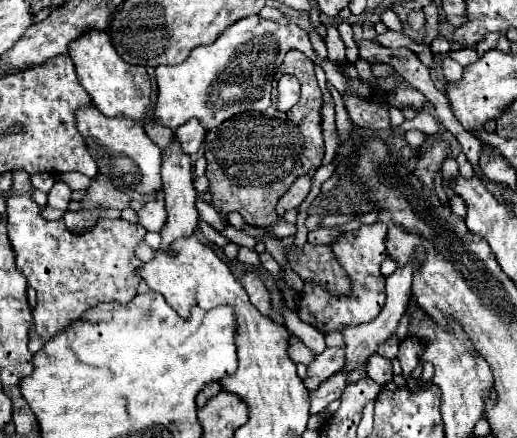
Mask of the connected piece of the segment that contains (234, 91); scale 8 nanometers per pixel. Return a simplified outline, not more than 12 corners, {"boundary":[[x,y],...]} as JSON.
{"boundary":[[247,16],[155,68],[153,120],[205,130],[271,106],[289,50],[321,66],[349,118],[389,130],[295,24]]}

